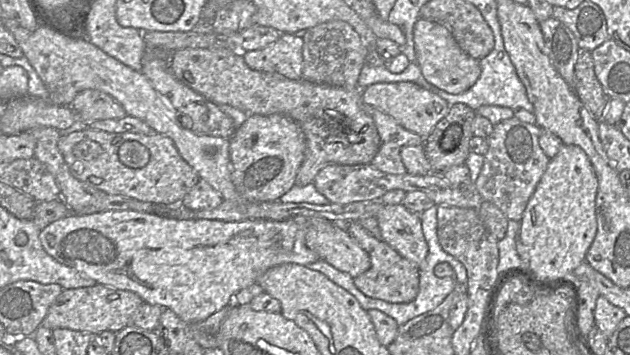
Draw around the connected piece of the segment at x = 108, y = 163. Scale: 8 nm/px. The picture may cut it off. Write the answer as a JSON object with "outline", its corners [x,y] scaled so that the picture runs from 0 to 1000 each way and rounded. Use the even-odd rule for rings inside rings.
{"outline":[[[138,361],[97,380],[90,411],[121,504],[168,546],[194,549],[246,580],[284,575],[317,504],[311,482],[289,445],[275,394],[248,372],[229,380]],[[137,397],[159,406],[162,431],[148,448],[133,445],[125,414]]]}

